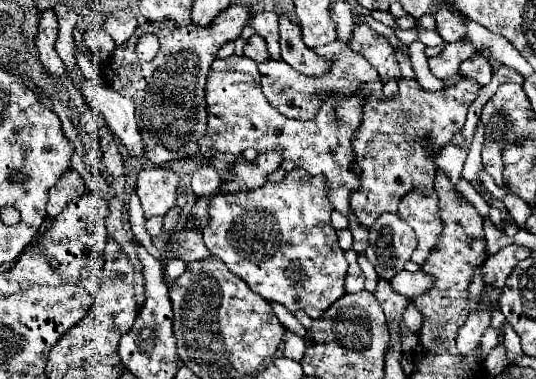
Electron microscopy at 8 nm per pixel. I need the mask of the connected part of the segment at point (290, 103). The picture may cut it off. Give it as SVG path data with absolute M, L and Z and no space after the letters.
M333 41L329 45L315 47L313 51L319 57L331 61L329 73L323 75L321 79L313 79L313 77L305 77L305 75L297 73L295 69L291 69L291 65L287 65L281 59L279 61L269 59L269 61L259 65L259 73L261 73L259 83L261 83L263 95L267 97L267 101L281 115L299 121L313 119L317 115L317 111L321 109L321 103L325 103L327 97L343 97L343 95L351 95L351 93L361 93L363 95L363 115L361 115L359 135L353 137L353 151L355 151L355 167L353 167L353 171L359 175L361 187L351 191L351 211L355 213L355 217L359 219L361 225L365 221L363 227L371 227L375 217L379 217L379 213L383 213L383 211L397 213L399 201L407 193L421 191L423 195L429 195L433 191L433 179L435 179L437 165L433 163L429 153L435 151L435 149L441 149L443 145L447 145L453 139L453 135L463 129L467 109L473 103L473 99L477 97L481 87L471 79L459 79L459 83L455 83L453 87L443 87L441 91L431 93L431 91L423 91L415 79L411 79L411 81L401 79L399 81L401 93L395 99L389 101L383 95L383 83L381 83L379 75L375 73L375 69L363 57L359 57L359 53L355 53L349 45L345 45L343 41Z

